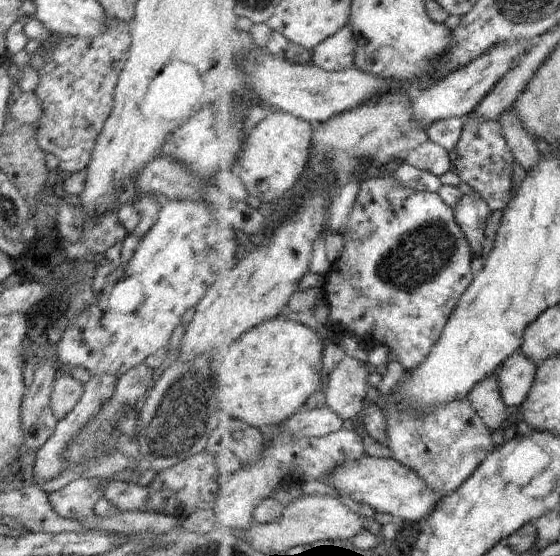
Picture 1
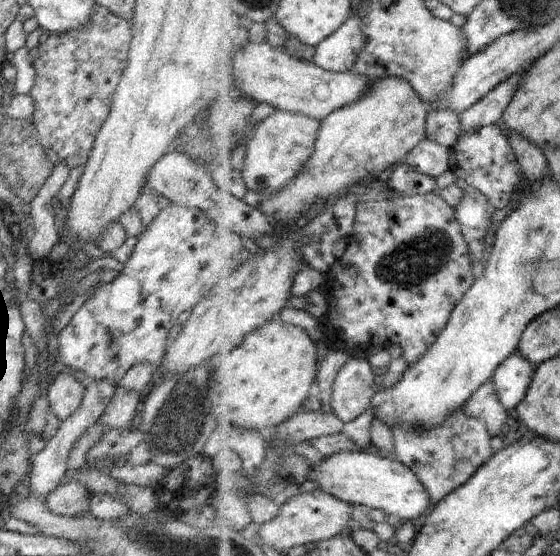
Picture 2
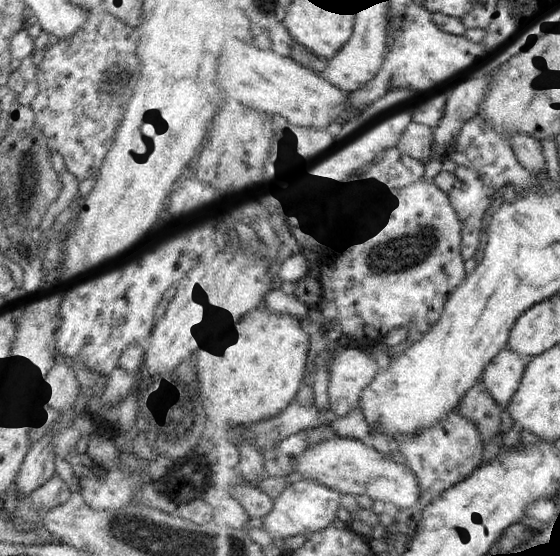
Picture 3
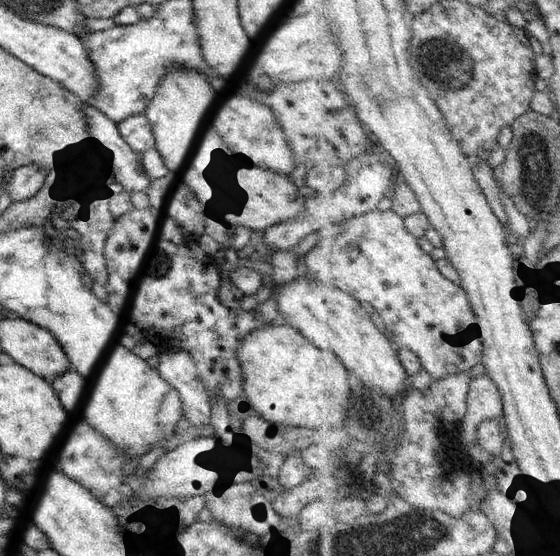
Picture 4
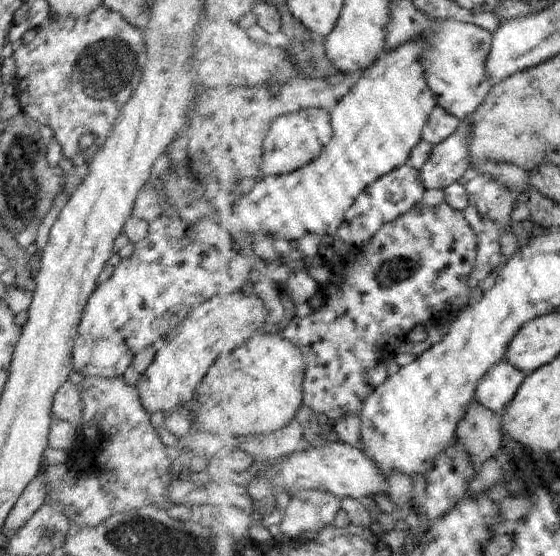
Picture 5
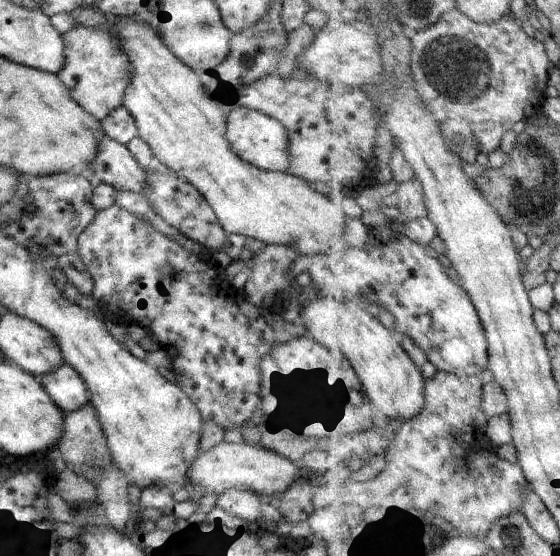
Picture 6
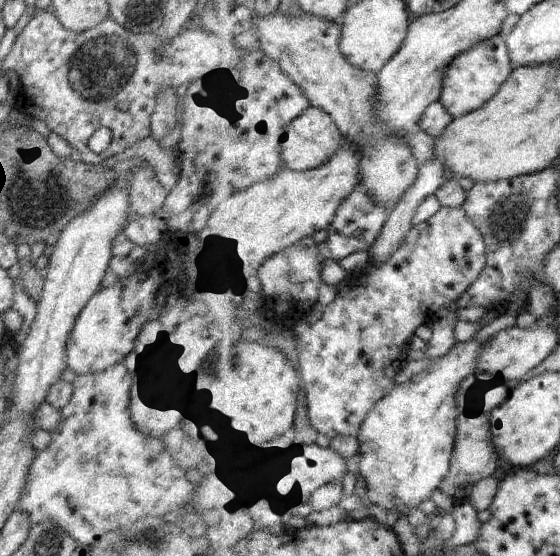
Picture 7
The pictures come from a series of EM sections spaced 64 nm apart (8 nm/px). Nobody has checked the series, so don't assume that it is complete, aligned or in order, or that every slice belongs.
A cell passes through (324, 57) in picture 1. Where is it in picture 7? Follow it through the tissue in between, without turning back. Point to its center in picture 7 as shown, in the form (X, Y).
(376, 30)

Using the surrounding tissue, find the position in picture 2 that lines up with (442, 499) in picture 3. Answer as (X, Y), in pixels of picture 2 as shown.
(445, 505)

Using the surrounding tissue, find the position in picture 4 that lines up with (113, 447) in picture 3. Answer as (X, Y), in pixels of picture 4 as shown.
(433, 452)

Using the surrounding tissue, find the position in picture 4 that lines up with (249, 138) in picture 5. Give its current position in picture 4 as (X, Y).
(295, 130)

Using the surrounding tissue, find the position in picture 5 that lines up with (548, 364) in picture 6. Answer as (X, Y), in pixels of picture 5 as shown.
(11, 364)

